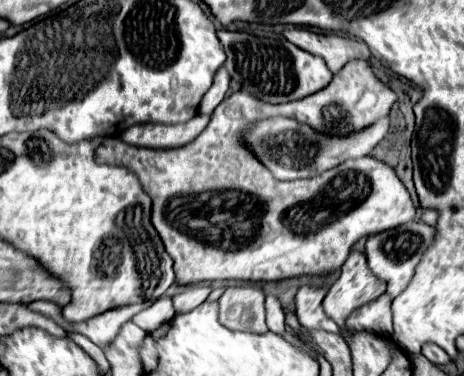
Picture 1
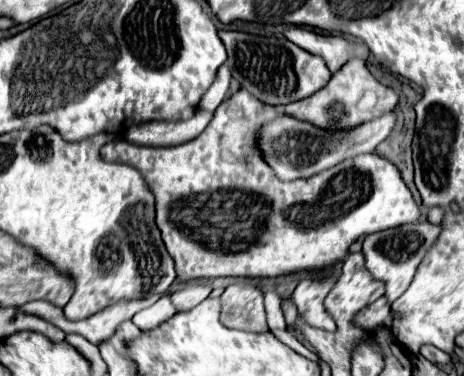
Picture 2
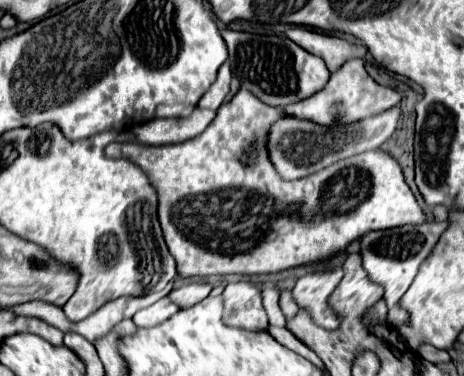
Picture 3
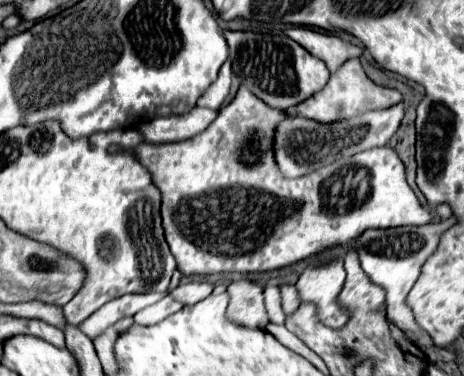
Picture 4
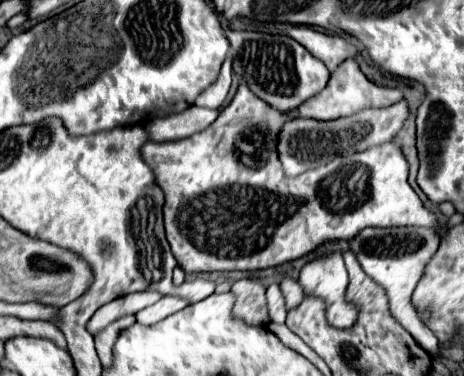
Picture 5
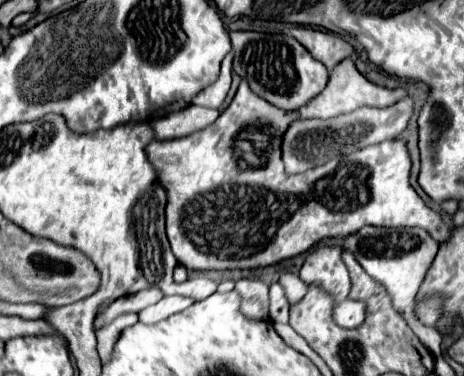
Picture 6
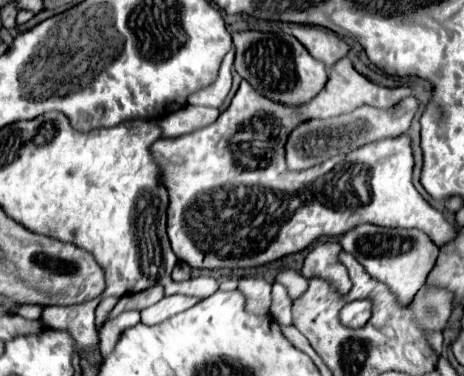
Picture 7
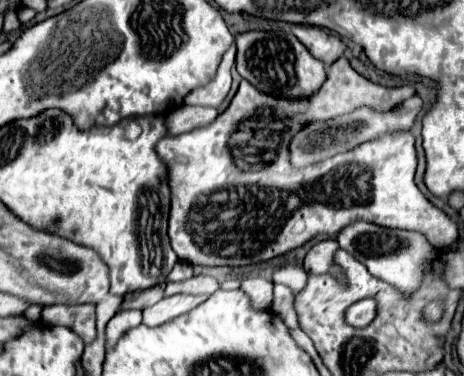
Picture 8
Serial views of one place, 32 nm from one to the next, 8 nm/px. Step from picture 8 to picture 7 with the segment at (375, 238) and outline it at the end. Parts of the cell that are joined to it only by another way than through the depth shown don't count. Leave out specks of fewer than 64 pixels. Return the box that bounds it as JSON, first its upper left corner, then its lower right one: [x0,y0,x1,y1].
[340,224,438,306]

